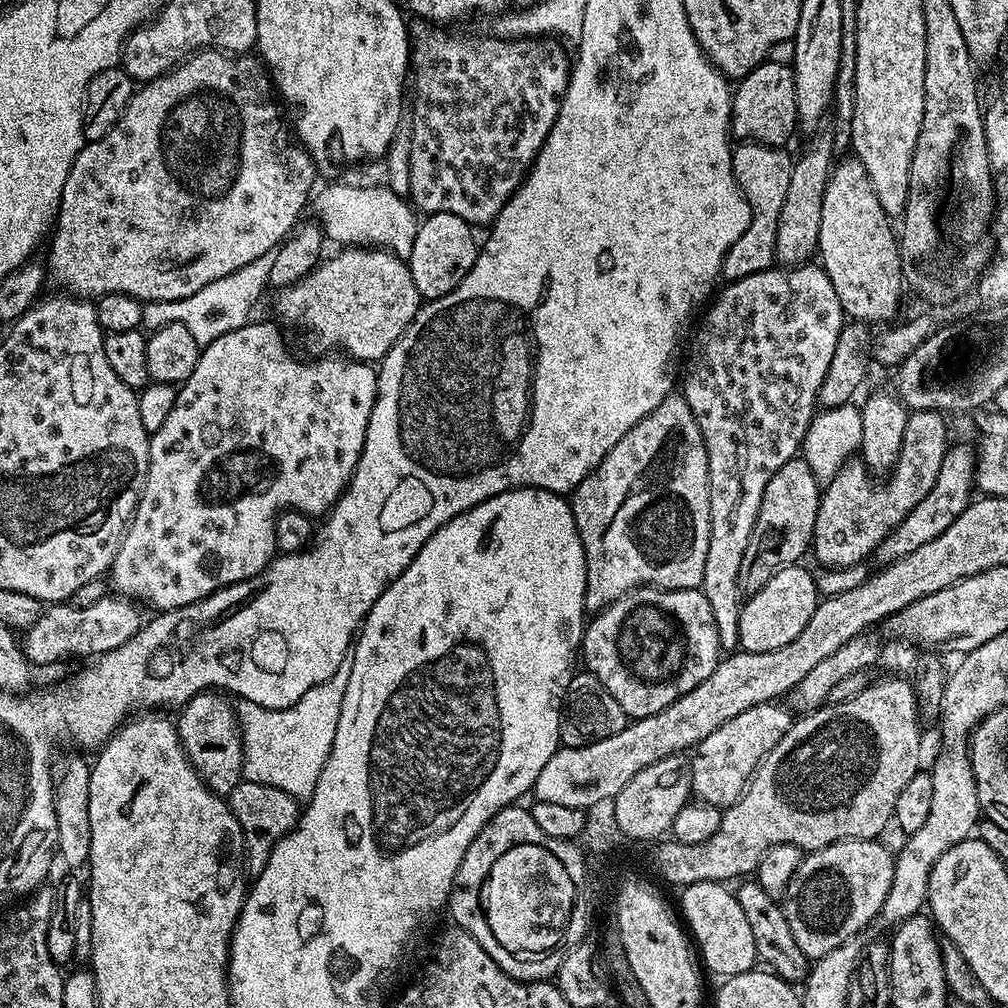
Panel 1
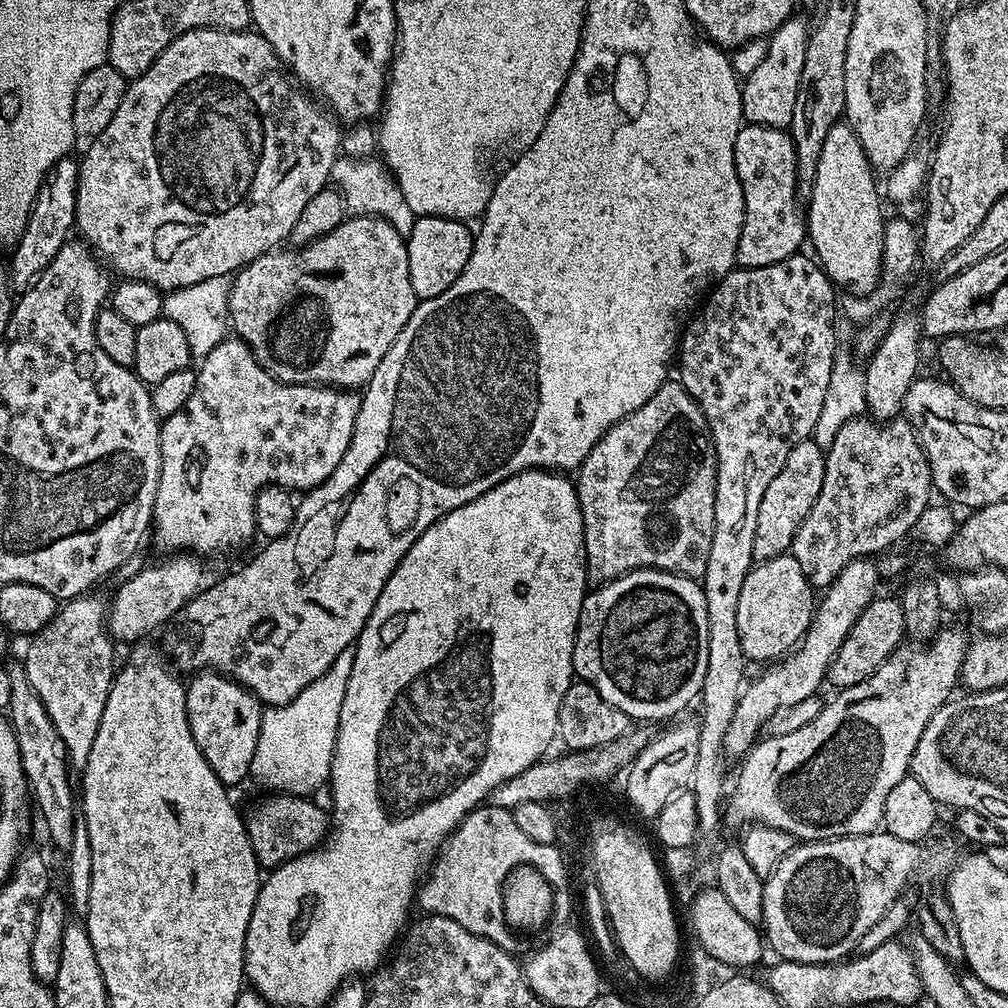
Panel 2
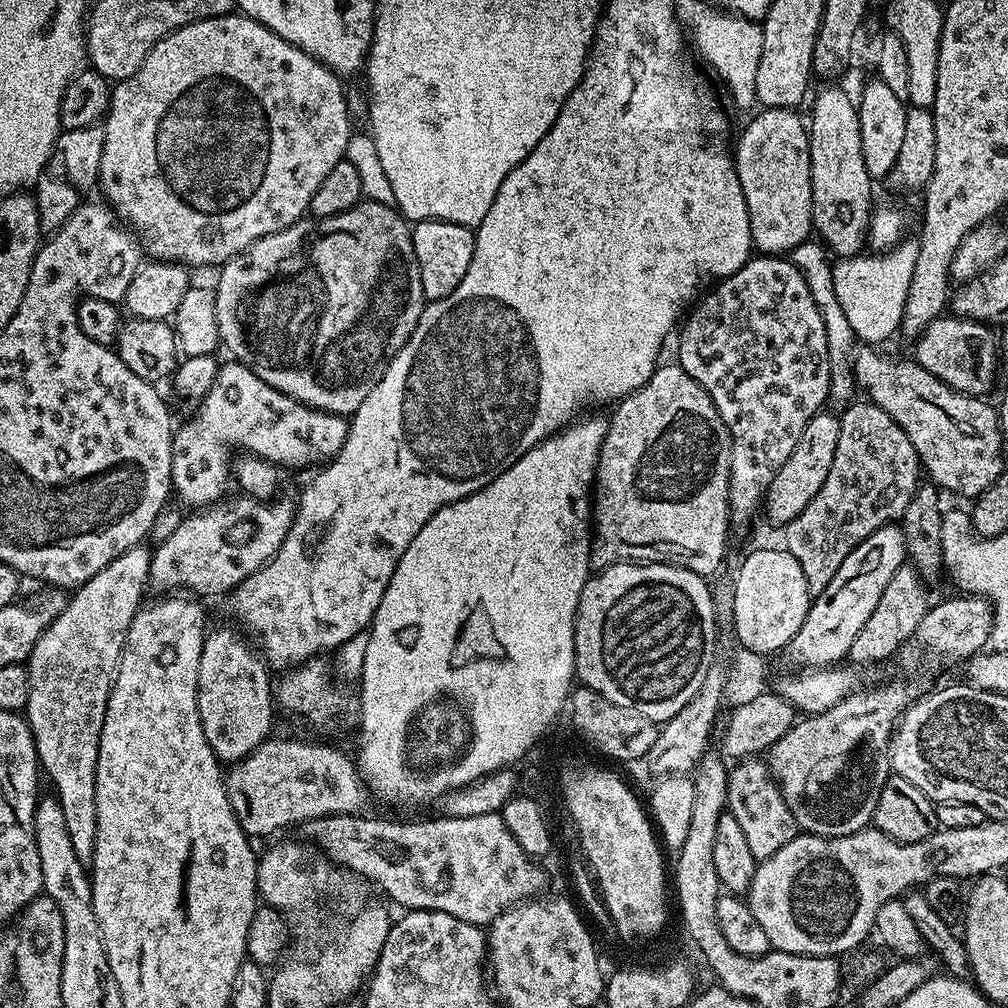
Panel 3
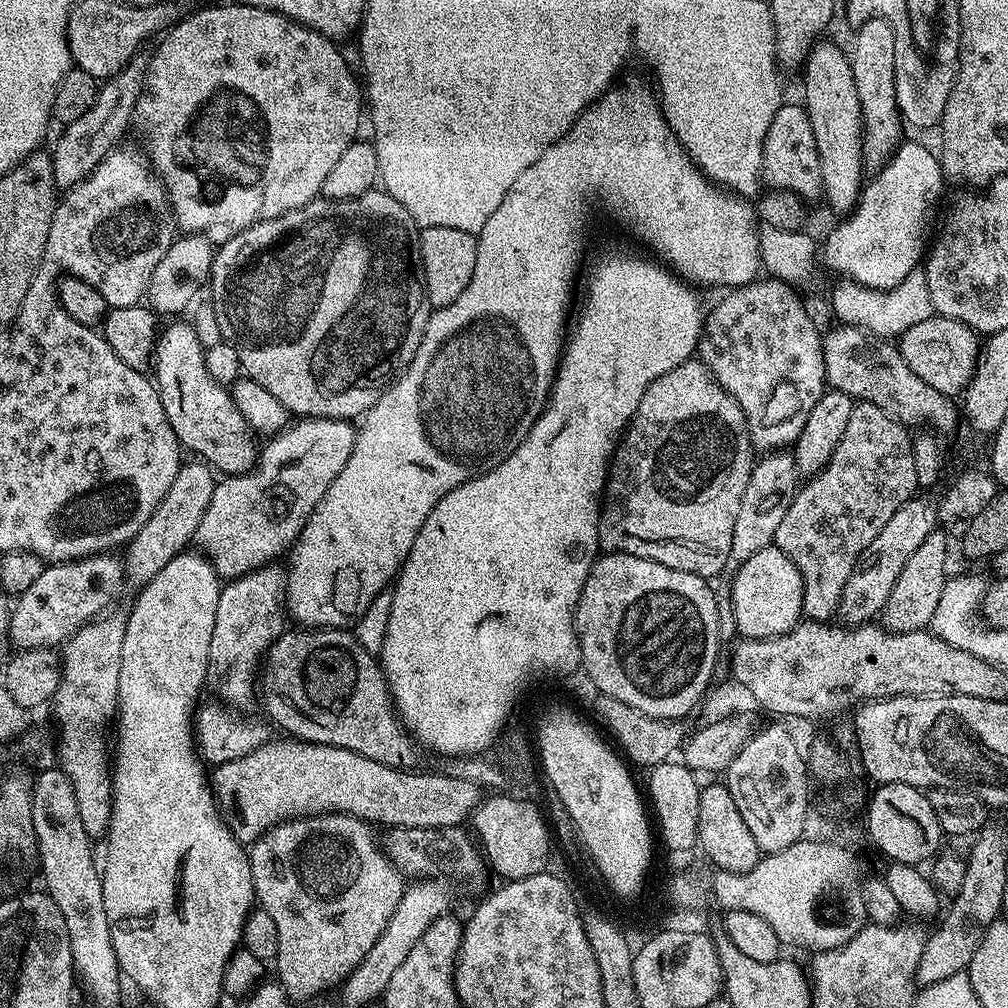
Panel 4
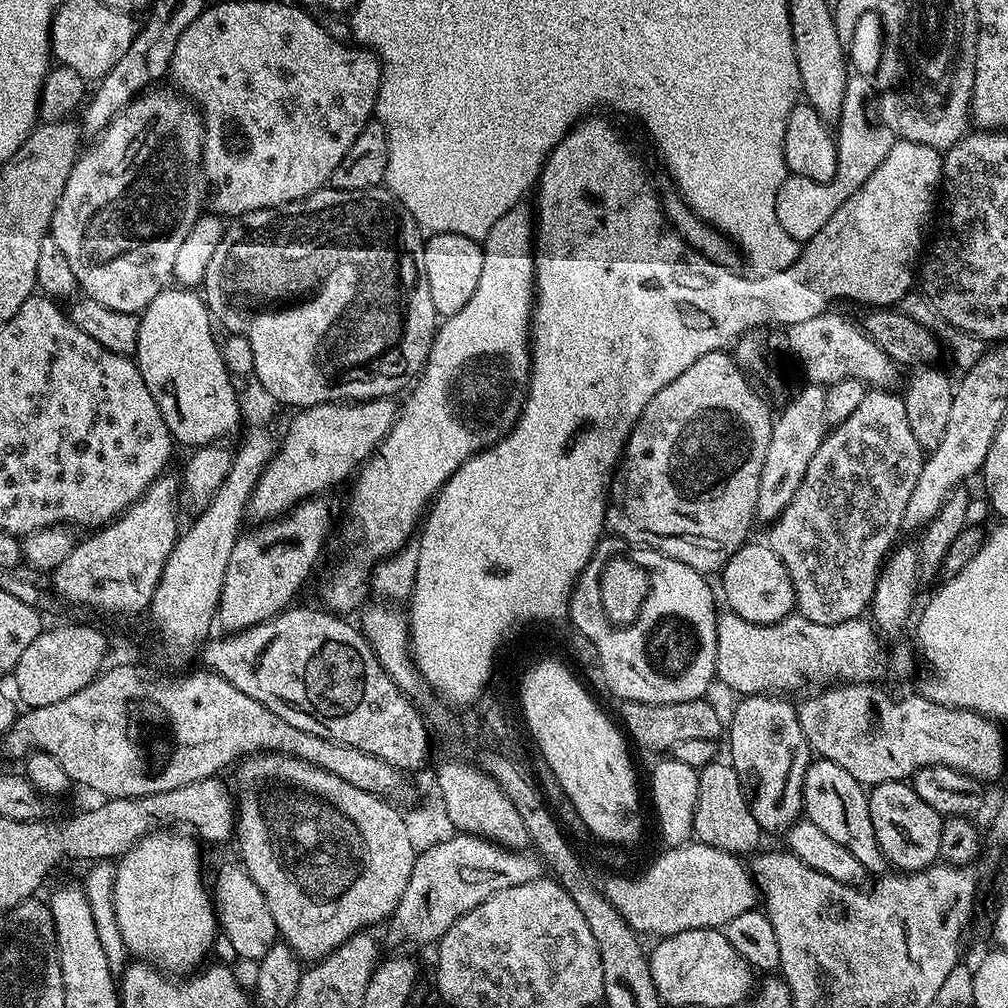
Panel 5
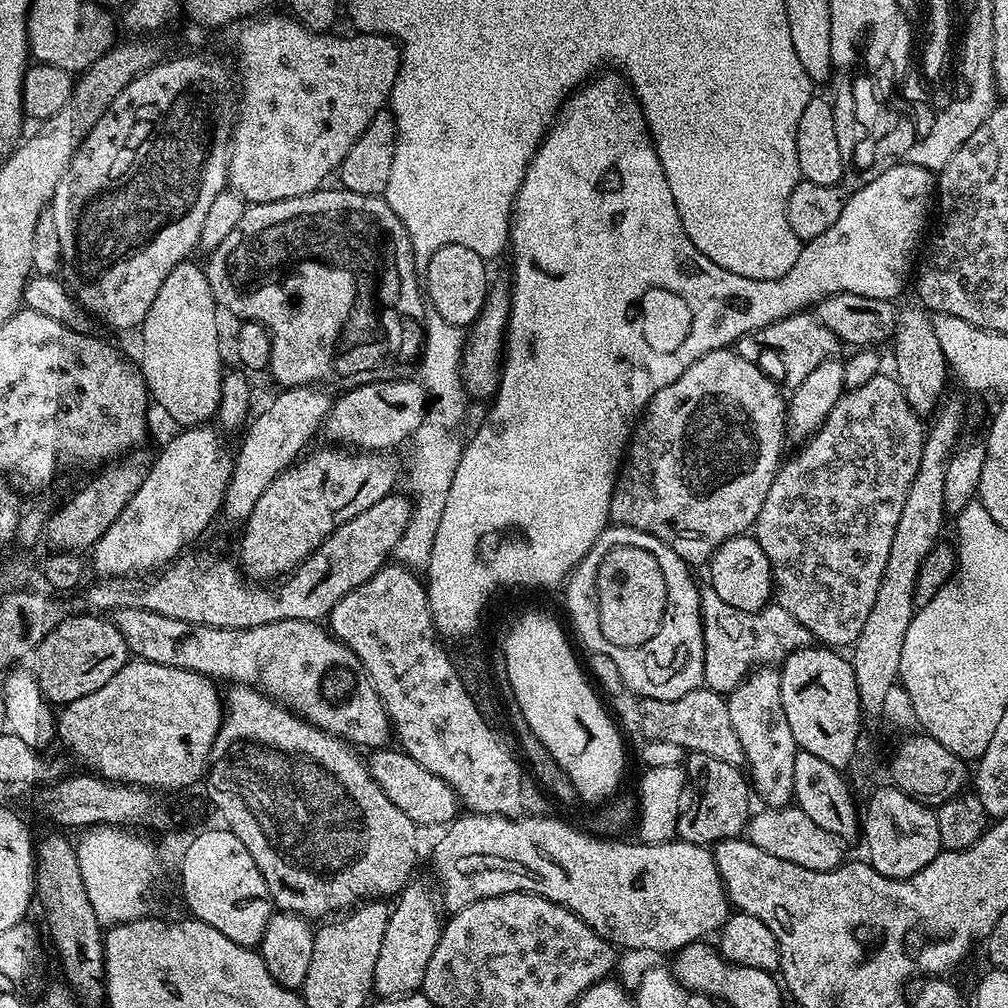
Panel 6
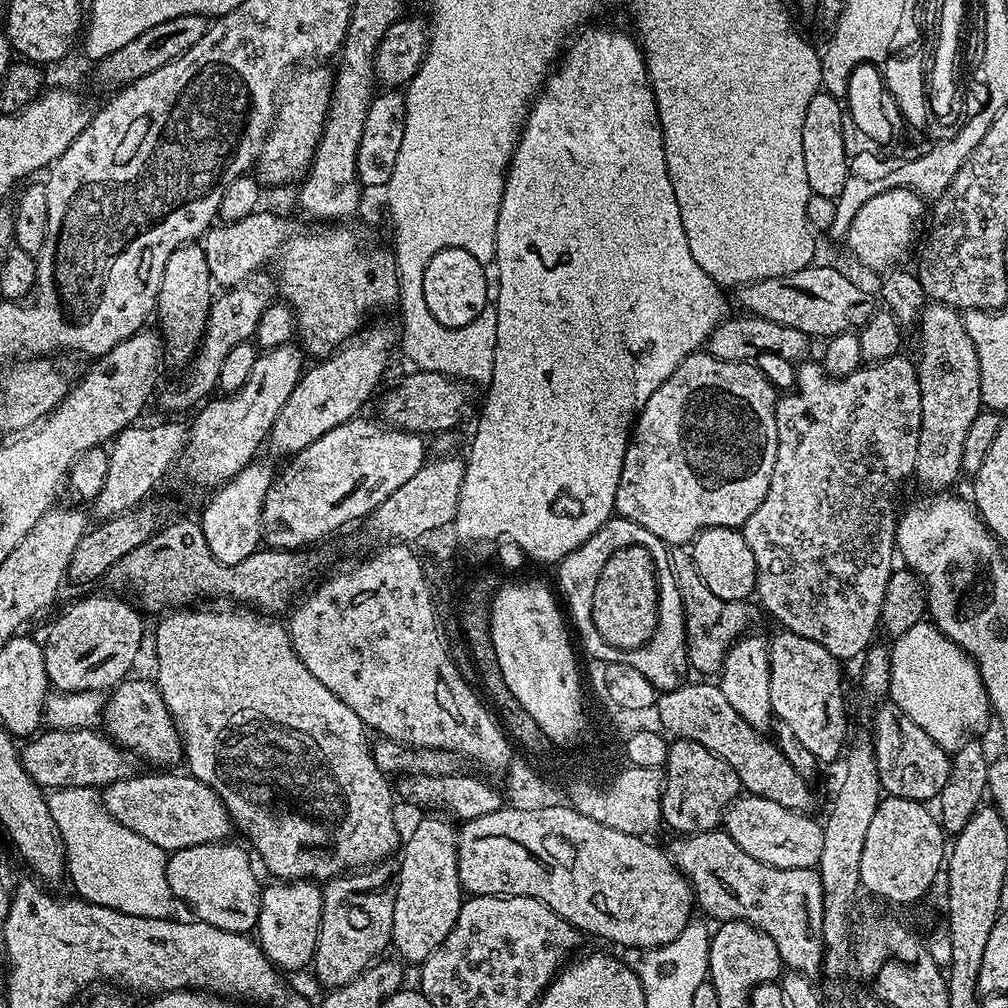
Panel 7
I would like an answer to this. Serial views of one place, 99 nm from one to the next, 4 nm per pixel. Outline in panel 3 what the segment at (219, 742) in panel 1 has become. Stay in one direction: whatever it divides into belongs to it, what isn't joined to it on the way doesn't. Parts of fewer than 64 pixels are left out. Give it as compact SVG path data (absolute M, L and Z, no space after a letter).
M235 627L232 628L216 628L213 632L211 629L205 635L202 658L198 662L198 714L202 718L202 730L216 759L228 766L249 756L259 744L273 735L272 708L274 709L274 680L273 677L268 677L269 665L261 659L257 649Z

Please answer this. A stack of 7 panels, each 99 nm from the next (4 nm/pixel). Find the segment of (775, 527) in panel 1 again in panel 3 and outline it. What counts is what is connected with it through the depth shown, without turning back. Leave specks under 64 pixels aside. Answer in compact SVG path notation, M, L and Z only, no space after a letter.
M821 410L814 418L810 418L810 422L806 422L806 430L802 430L802 438L798 438L798 446L794 446L794 454L786 458L782 470L778 470L774 482L770 482L762 505L763 515L768 515L770 523L783 526L794 518L798 518L798 514L802 514L802 510L810 506L810 498L814 498L814 494L822 490L822 482L826 482L826 474L830 474L830 465L834 462L834 450L838 450L838 434L840 433L839 415L835 411L833 413L828 411Z

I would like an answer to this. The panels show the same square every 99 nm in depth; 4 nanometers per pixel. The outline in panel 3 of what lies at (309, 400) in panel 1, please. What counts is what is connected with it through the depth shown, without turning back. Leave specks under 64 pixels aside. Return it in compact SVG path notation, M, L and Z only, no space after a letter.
M239 362L221 363L214 378L214 386L210 386L197 408L200 409L172 433L172 487L175 495L180 495L192 510L203 510L217 500L225 499L229 491L228 480L230 484L228 455L232 448L244 448L240 450L287 470L327 461L339 452L348 437L349 421L345 417L338 416L335 412L320 412L309 404L303 404L274 390L274 386L262 382L262 378L254 374L254 370Z

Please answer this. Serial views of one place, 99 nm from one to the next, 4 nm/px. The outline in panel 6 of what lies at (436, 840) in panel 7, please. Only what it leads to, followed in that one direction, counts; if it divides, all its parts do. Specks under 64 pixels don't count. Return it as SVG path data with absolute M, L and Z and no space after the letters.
M416 878L405 884L395 897L396 908L394 904L389 911L382 947L378 949L378 963L374 966L372 987L377 997L406 996L423 985L426 966L430 966L430 954L434 954L434 946L438 946L442 931L442 908L437 893L433 889L432 892Z

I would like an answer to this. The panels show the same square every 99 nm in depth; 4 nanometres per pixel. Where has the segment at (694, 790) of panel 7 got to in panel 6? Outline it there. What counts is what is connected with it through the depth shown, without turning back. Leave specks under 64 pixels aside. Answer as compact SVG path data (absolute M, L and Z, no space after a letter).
M701 752L691 753L687 757L686 764L689 769L690 767L700 768L700 777L696 780L696 797L692 801L689 799L680 809L680 817L676 823L676 836L688 844L705 846L715 846L721 840L737 839L747 829L750 819L749 777L737 765L722 762L710 754Z

